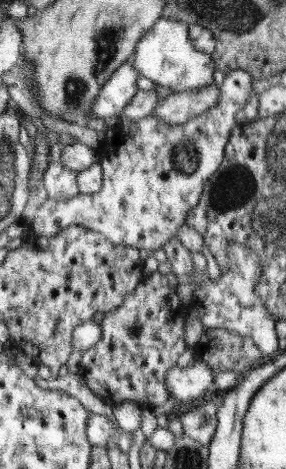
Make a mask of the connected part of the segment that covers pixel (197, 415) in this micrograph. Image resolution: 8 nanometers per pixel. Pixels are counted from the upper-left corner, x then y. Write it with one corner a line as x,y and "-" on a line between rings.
211,402
193,411
189,410
185,416
181,416
183,434
208,447
216,432
217,412
217,406

